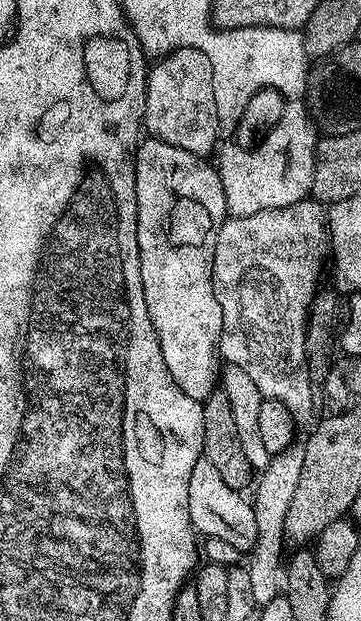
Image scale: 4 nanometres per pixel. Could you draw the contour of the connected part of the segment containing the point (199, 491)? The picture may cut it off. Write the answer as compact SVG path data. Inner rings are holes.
M201 457L191 468L191 480L187 484L187 504L189 505L189 519L194 531L205 538L230 542L234 548L242 552L253 549L257 539L255 528L255 512L252 501L240 490L226 484L223 476L219 476L211 464L211 460Z

